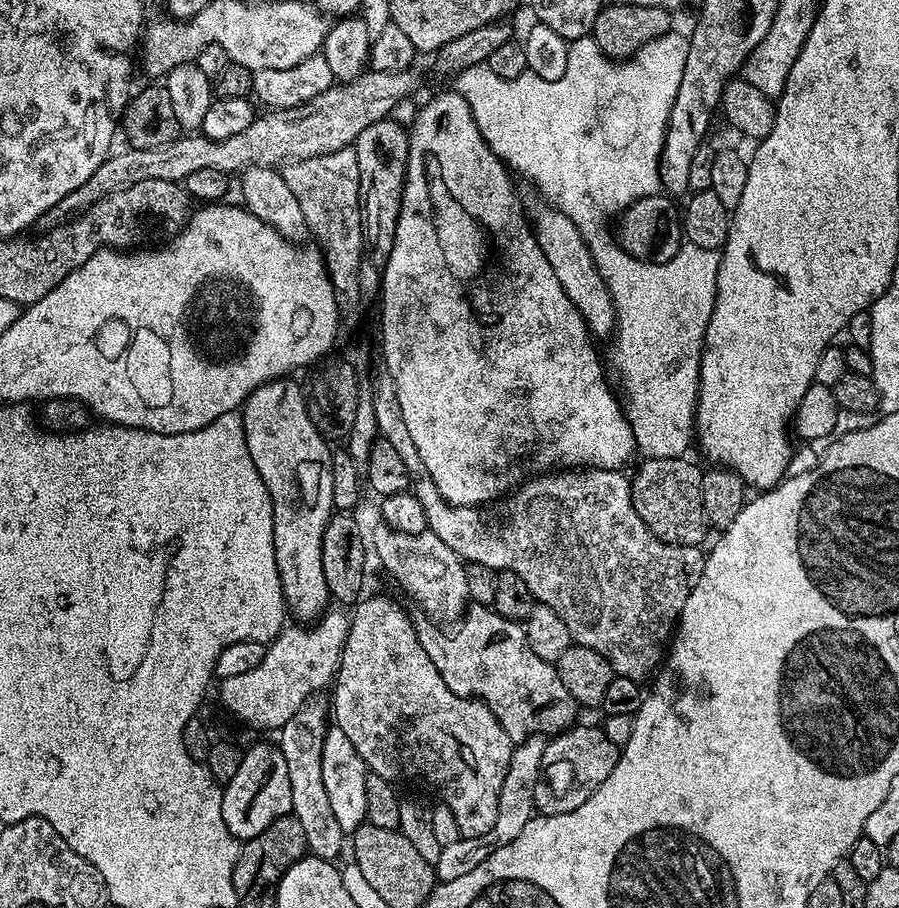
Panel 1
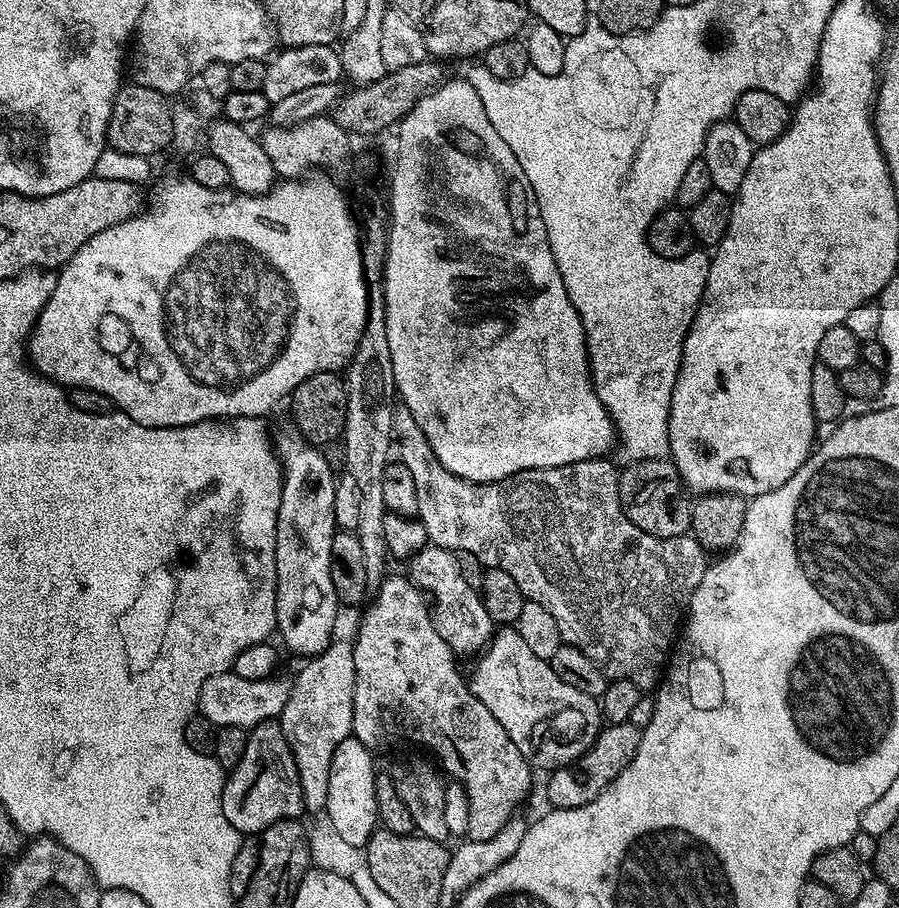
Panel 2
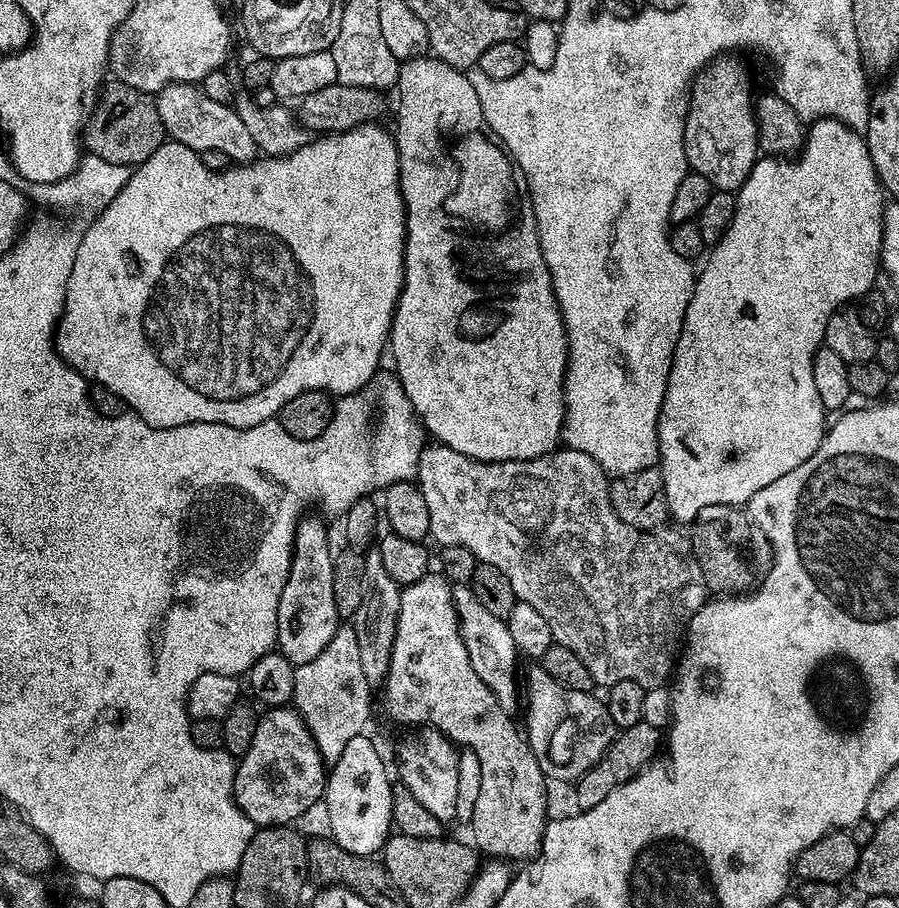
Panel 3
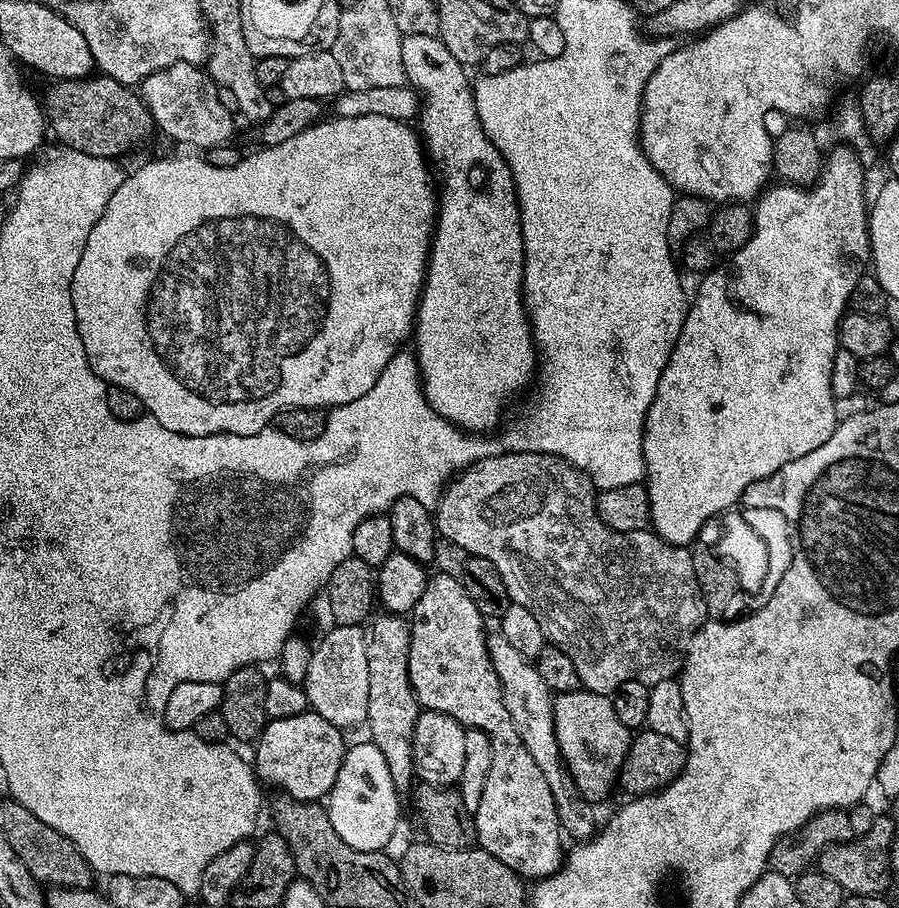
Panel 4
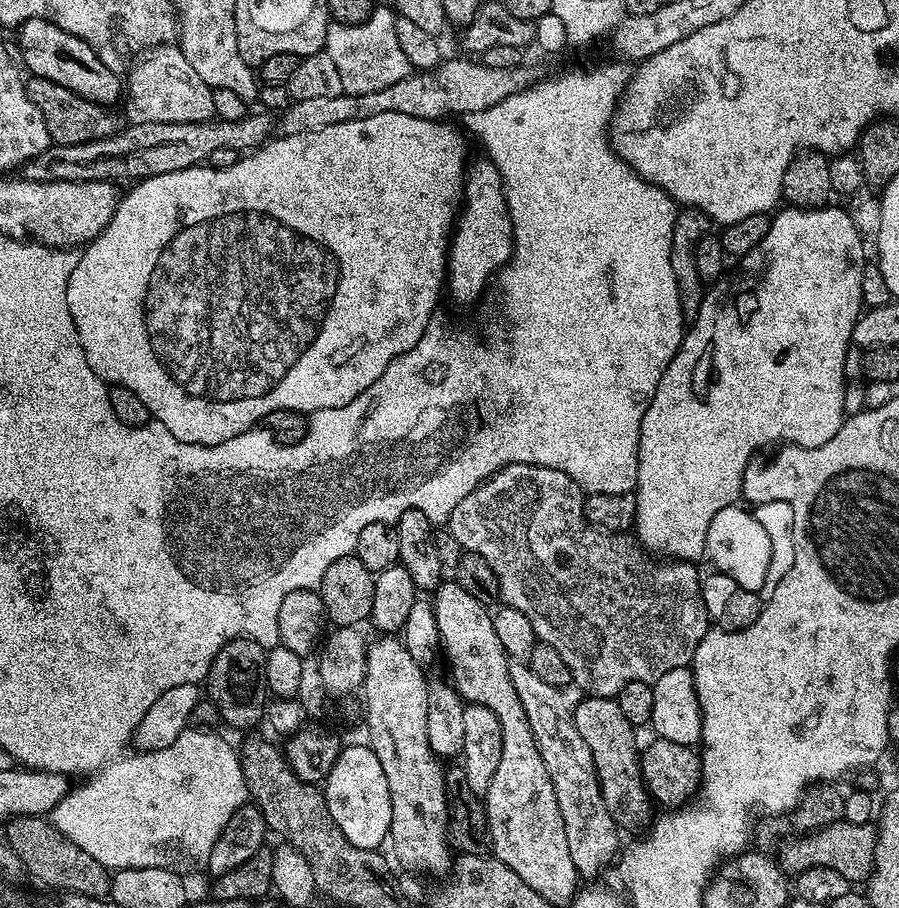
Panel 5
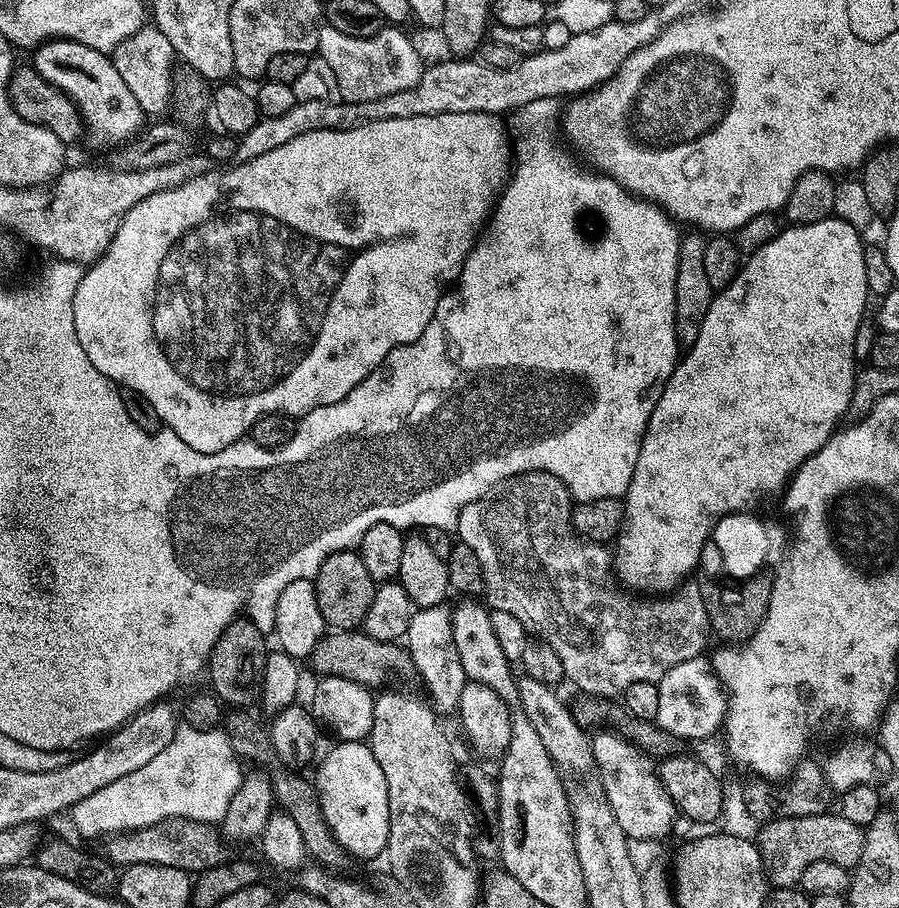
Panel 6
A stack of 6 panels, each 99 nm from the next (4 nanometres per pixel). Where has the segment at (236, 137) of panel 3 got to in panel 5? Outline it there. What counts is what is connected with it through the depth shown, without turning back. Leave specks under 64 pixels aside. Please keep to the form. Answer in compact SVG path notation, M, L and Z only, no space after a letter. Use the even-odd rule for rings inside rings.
M161 45L139 57L126 76L126 90L143 119L156 122L194 122L203 124L216 115L212 87L186 62L182 50L175 45Z

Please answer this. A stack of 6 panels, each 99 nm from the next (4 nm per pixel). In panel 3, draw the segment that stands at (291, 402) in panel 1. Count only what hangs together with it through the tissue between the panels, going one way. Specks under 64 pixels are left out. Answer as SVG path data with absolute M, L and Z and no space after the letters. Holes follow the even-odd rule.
M307 516L297 523L290 574L286 586L282 586L282 598L278 598L276 648L291 664L297 666L318 658L318 654L326 650L330 638L334 638L337 628L342 624L342 617L334 602L334 552L328 549L328 532L318 517Z

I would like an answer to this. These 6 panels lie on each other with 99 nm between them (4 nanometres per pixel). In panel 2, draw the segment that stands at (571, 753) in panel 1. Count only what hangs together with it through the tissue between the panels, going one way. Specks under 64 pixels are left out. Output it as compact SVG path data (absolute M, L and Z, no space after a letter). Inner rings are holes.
M631 722L601 727L598 738L592 743L590 750L586 750L586 754L564 768L555 769L549 775L552 776L548 780L549 805L552 808L577 808L586 806L586 802L594 802L594 798L598 798L598 794L602 794L602 790L606 790L606 786L610 786L610 782L614 782L618 774L622 774L622 770L626 770L634 754L638 754L640 734L641 729Z

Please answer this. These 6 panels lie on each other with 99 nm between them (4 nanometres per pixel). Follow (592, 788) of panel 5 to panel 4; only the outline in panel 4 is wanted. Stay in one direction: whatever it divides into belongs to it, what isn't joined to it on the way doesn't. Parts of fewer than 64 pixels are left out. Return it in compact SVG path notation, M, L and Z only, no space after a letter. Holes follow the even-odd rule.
M492 630L486 636L488 642L488 657L494 666L494 674L498 674L498 682L502 686L502 694L506 702L506 710L510 710L510 718L514 722L514 730L518 730L518 738L522 738L522 746L530 750L530 758L538 762L538 770L546 778L550 790L554 794L556 813L560 819L560 827L568 832L576 842L583 842L596 835L596 812L593 801L584 799L580 790L572 780L560 759L560 747L556 737L556 723L554 722L554 693L548 689L546 682L542 682L542 674L538 674L535 663L529 657L518 654L510 642L499 630Z

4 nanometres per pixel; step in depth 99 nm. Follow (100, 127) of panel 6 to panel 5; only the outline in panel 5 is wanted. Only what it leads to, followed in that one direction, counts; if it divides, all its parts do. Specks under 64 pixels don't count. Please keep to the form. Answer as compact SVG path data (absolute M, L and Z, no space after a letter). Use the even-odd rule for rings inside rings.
M28 20L20 25L18 29L20 35L20 52L24 55L23 67L29 68L32 76L41 76L50 82L58 82L58 86L66 86L66 90L74 90L82 98L92 100L95 104L103 104L105 106L115 105L115 100L122 94L122 80L117 73L111 72L106 66L106 62L102 62L102 58L98 58L98 54L90 46L86 46L86 42L82 38L78 38L74 34L66 34L66 30L62 30L57 24L48 24L45 20Z

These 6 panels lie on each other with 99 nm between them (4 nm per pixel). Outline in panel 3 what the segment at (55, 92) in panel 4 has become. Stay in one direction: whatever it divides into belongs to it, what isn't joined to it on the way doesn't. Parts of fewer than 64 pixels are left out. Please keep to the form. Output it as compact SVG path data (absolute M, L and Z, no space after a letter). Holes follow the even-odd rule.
M112 78L101 87L92 115L84 125L82 144L91 155L106 158L106 162L118 162L135 166L146 162L158 146L162 146L166 133L158 114L156 96L150 92L134 90L118 79Z

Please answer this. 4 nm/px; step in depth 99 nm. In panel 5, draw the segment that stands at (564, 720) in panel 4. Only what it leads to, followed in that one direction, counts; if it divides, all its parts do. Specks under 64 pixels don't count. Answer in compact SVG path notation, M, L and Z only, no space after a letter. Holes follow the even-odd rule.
M588 696L580 705L575 705L572 720L576 723L582 742L590 746L602 798L621 829L647 825L653 815L654 801L640 777L640 752L636 748L634 725L618 710L615 698L607 696Z

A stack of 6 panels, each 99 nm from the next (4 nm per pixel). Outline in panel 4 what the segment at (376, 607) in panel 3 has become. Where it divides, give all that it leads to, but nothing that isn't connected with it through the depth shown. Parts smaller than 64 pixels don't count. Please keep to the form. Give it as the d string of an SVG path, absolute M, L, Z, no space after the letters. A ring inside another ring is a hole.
M400 614L373 615L364 628L366 662L370 670L366 729L368 728L369 734L372 735L369 736L371 743L376 744L378 750L382 750L382 758L386 758L386 766L390 766L390 778L394 778L394 786L401 794L407 793L408 787L413 787L412 735L416 717L422 711L416 703L416 695L412 693L412 683L408 681L409 635L409 621Z

